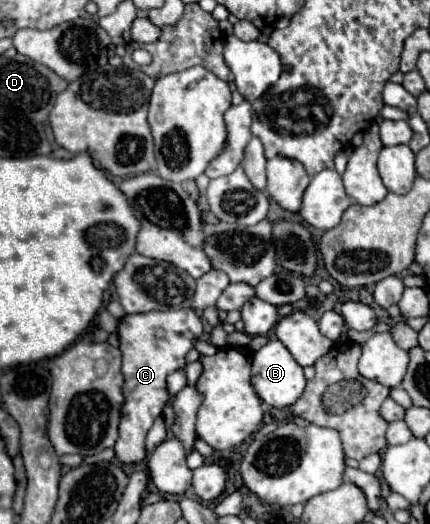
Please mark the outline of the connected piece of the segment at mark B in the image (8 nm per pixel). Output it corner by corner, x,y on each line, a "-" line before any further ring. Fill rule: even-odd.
271,339
253,355
253,385
263,403
279,409
289,407
301,397
305,383
307,381
303,375
303,367
295,363
293,355
287,351
287,347
283,347
283,343
279,343
279,339

